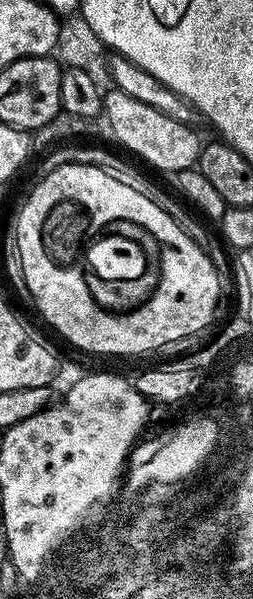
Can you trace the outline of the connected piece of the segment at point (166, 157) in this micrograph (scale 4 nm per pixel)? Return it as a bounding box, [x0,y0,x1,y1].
[103,88,203,174]

